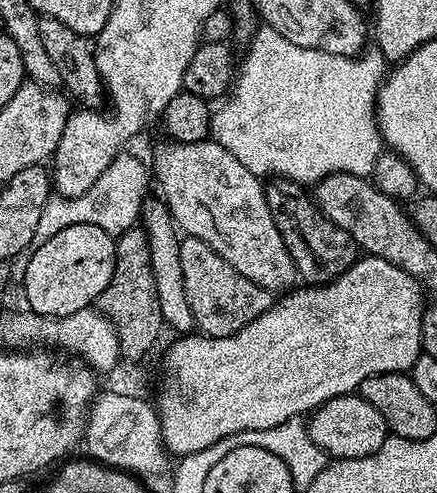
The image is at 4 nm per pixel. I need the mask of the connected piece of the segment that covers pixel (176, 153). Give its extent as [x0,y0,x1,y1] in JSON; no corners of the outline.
[152,140,300,293]

